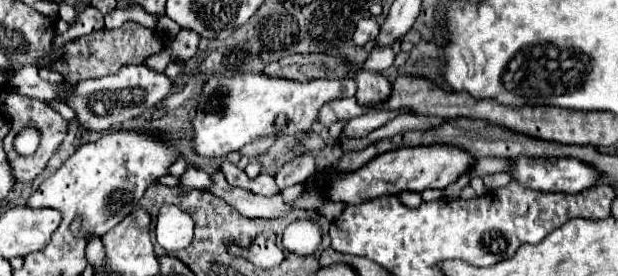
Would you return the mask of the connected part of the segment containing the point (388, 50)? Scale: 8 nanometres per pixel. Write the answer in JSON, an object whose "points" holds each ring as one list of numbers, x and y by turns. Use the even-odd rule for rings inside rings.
{"points":[[377,46,371,54,369,54,369,60,365,62,365,68,369,70,377,70,377,72,383,72,387,70,395,60,395,52,391,46]]}

